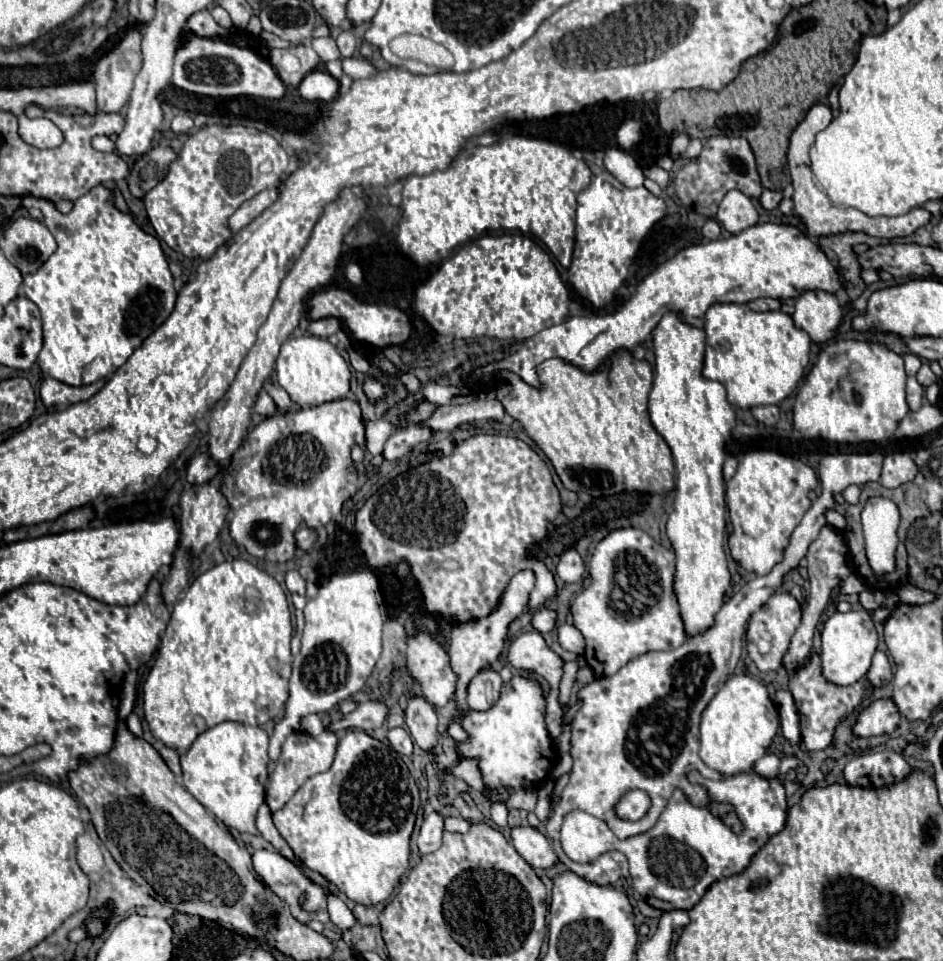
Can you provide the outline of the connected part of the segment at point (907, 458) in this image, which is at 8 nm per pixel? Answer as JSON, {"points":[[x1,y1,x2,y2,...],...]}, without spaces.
{"points":[[892,452,892,454,888,454,884,458,880,484,886,486,886,488,898,488,898,486,902,486,906,482,912,482,916,474,918,474,918,468,916,468,910,454]]}

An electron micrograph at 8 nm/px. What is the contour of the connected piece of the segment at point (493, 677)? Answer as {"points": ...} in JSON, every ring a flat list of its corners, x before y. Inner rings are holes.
{"points":[[482,670,468,686,468,706,478,712,490,710,500,696,502,680,492,670]]}

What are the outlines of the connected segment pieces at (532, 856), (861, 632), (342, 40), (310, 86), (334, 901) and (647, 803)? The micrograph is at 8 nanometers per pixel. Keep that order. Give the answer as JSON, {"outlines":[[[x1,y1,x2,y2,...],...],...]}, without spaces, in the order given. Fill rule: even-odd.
{"outlines":[[[532,826,510,828,510,842,516,852,534,868,548,868,558,860,548,838]],[[850,610,846,614,834,612,822,630,822,674,836,686,850,686,862,680,870,668,872,656,878,646,878,632,867,610]],[[342,32,336,38,336,44,338,44,338,50,340,50,342,58,350,58,350,56,356,54,356,36,352,32]],[[310,72,300,84,300,94,306,100,320,100,320,102,330,102,338,94,338,80,334,80,328,72]],[[326,894,326,902,328,902,328,912,330,912,330,920,340,928,340,930,348,930,356,924,356,918,352,916,352,912,346,908,346,904,334,896,334,894]],[[630,790,626,794,622,794,622,798,618,800,618,804,614,806,614,812,620,820,630,820,636,822,640,818,644,818,644,814,650,810,652,800,648,796,648,792,644,790]]]}

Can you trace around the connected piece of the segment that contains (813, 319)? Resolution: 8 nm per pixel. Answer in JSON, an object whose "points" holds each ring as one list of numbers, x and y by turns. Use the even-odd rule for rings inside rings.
{"points":[[806,290,796,298,794,324,810,334,818,344,830,340,840,326,842,308,834,294,824,290]]}

